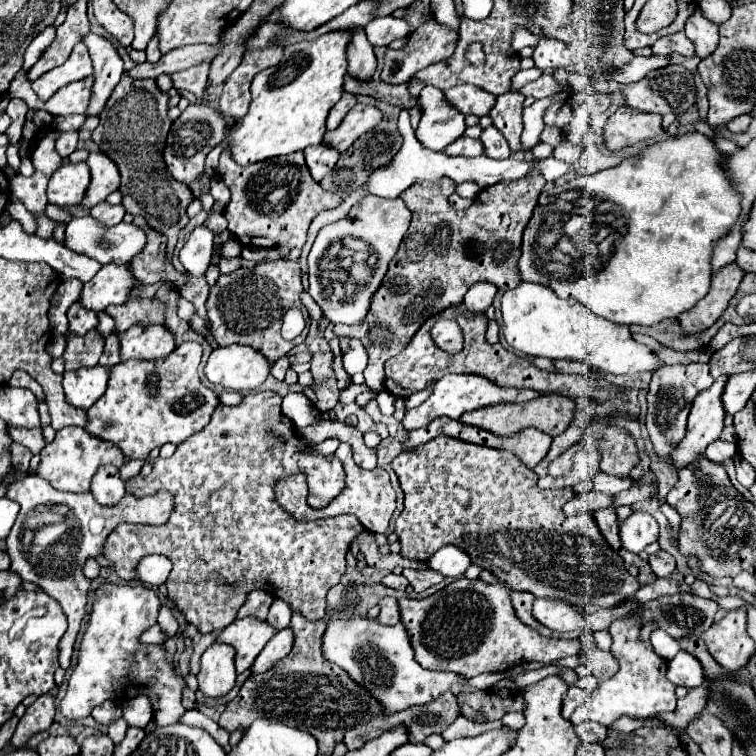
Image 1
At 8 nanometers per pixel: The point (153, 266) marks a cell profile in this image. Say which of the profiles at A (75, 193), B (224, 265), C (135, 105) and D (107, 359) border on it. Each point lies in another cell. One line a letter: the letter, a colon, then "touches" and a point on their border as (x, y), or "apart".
A: apart
B: apart
C: touches (156, 230)
D: apart

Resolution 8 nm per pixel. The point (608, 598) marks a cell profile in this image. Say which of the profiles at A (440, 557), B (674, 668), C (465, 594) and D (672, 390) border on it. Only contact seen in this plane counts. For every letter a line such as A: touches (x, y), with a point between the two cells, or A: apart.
A: touches (451, 544)
B: apart
C: touches (504, 584)
D: apart

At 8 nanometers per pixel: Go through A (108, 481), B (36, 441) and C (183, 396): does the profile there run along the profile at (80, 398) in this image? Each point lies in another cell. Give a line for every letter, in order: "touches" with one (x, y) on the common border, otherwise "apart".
A: apart
B: apart
C: touches (103, 393)

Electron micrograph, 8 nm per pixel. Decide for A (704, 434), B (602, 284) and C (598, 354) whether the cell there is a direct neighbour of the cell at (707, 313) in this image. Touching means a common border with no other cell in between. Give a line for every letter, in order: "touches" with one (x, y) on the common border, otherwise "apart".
A: apart
B: touches (698, 300)
C: apart

